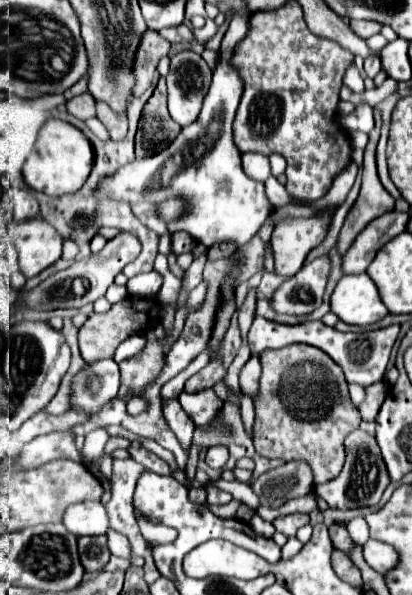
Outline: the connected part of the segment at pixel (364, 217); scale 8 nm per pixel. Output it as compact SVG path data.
M374 114L376 126L370 132L370 142L364 150L364 170L362 170L362 188L360 188L360 196L354 202L352 210L348 212L344 226L340 230L338 236L338 254L344 254L350 244L354 242L354 238L366 228L366 224L370 220L374 220L376 216L382 216L384 212L394 208L394 198L384 190L384 186L378 180L378 172L376 172L376 142L380 136L380 114Z

